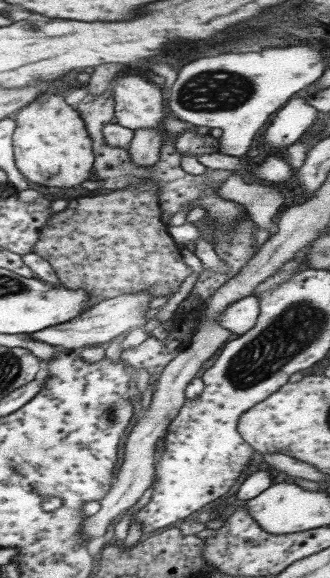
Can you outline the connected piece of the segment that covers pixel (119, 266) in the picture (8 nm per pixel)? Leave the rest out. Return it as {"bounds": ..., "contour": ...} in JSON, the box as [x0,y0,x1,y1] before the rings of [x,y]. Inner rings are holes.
{"bounds":[32,178,192,304],"contour":[[[143,178],[137,186],[72,199],[64,210],[53,213],[39,229],[40,235],[33,243],[32,252],[50,264],[60,286],[71,290],[82,288],[93,304],[135,292],[147,292],[153,297],[170,296],[192,270],[182,261],[180,249],[167,234],[168,227],[161,220],[158,194],[160,192],[153,182]]]}

